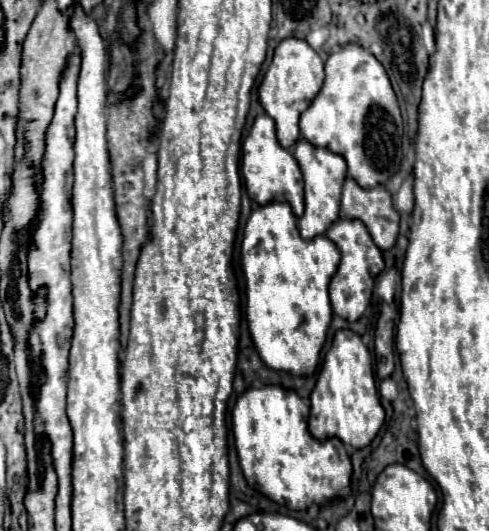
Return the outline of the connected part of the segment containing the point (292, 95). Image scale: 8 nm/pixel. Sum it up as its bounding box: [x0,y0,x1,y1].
[258,39,324,149]

